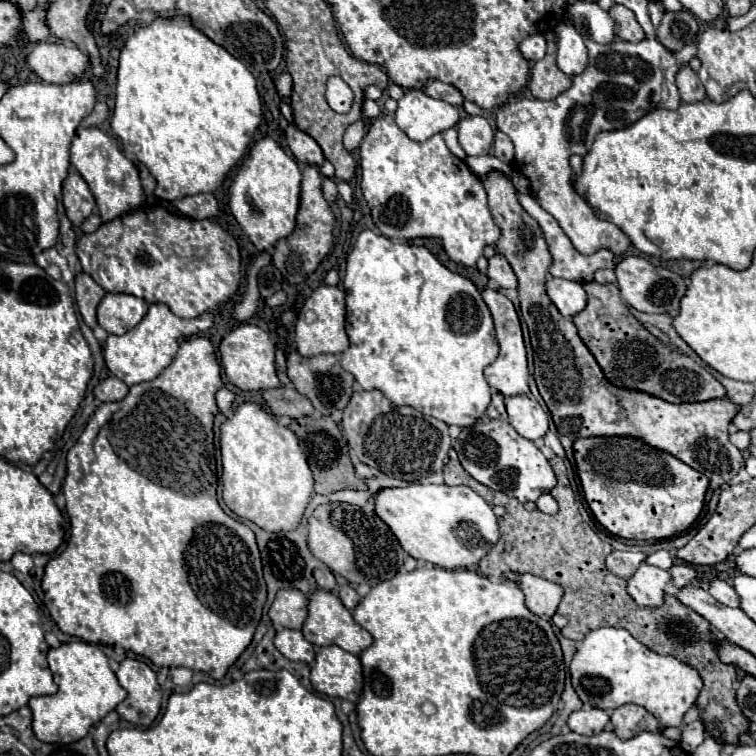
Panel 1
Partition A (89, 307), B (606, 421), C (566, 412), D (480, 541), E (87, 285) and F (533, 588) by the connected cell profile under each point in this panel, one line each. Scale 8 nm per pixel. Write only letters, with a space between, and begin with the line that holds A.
A E
B C
D
F

